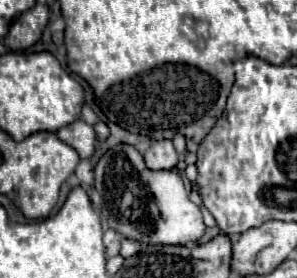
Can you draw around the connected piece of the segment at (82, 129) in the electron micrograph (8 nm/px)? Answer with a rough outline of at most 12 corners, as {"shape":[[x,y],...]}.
{"shape":[[83,120],[61,128],[57,136],[85,160],[97,144],[93,126]]}

